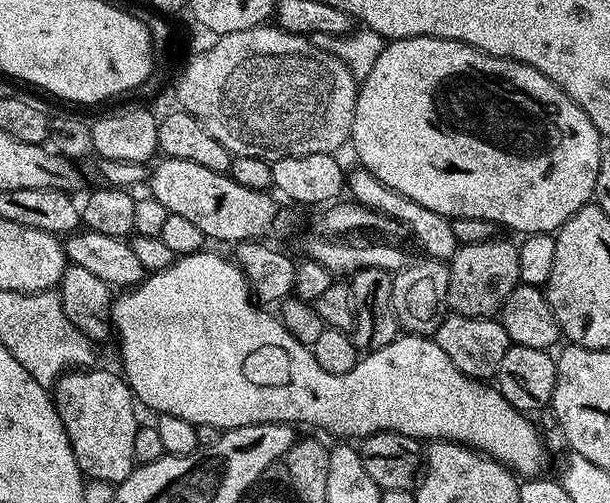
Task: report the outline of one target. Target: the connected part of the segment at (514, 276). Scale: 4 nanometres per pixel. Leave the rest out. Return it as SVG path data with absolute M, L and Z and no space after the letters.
M513 240L482 241L460 245L447 265L449 291L447 308L466 317L495 317L502 310L505 299L521 284L519 247Z

